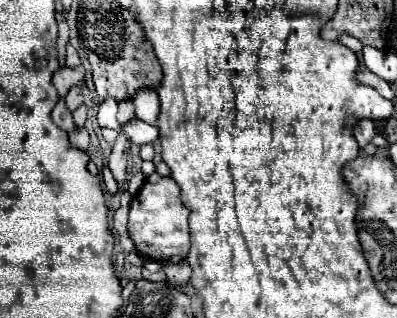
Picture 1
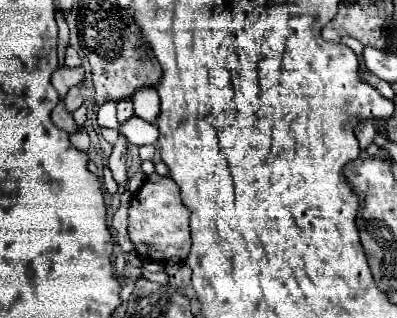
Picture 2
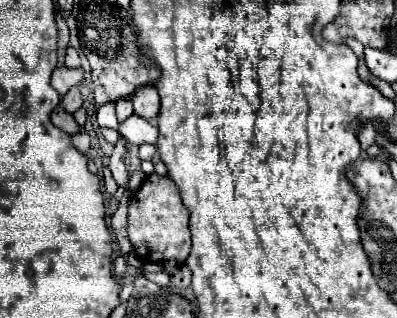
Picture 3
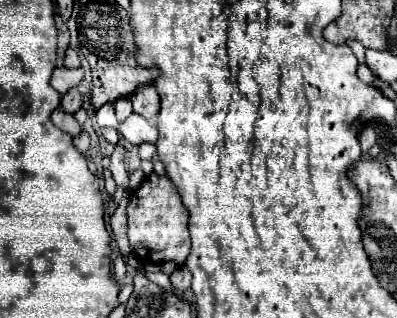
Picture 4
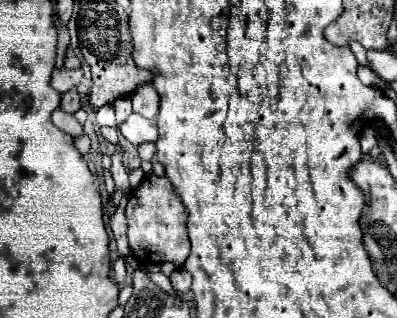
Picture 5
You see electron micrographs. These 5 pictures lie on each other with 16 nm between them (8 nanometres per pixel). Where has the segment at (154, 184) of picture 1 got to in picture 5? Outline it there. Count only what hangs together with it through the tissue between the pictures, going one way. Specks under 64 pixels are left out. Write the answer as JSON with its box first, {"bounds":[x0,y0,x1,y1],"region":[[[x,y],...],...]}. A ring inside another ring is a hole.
{"bounds":[126,174,190,268],"region":[[[148,174],[140,184],[140,188],[132,190],[130,194],[130,200],[126,206],[128,240],[134,256],[142,264],[172,262],[176,268],[182,268],[182,264],[190,254],[190,238],[186,230],[188,212],[172,188],[174,186],[166,176]]]}

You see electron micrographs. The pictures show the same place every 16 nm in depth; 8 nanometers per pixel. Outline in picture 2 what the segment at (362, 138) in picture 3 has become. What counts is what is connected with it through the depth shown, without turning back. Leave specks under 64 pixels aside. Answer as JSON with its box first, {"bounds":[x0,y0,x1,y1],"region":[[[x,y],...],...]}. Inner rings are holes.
{"bounds":[356,120,377,150],"region":[[[371,120],[360,122],[356,128],[356,138],[358,138],[361,150],[365,150],[366,146],[372,142],[374,134],[377,134],[374,124]]]}

